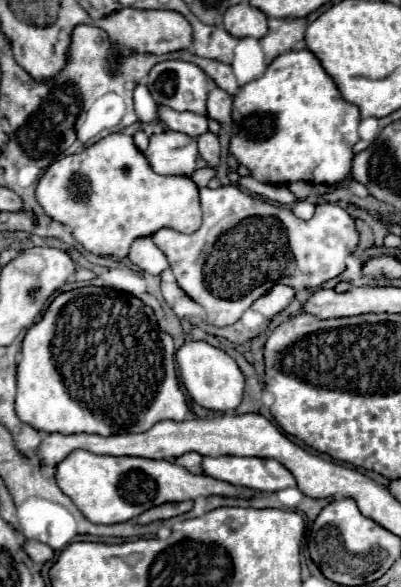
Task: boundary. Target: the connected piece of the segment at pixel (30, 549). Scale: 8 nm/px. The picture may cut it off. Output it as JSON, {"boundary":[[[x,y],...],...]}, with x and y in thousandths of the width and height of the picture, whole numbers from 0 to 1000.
{"boundary":[[[65,922],[60,925],[60,939],[75,945],[75,952],[85,952],[90,959],[110,959],[110,956],[120,956],[120,952],[130,952],[135,949],[135,939],[120,932],[120,928],[110,928],[110,925],[100,925],[100,922]]]}

